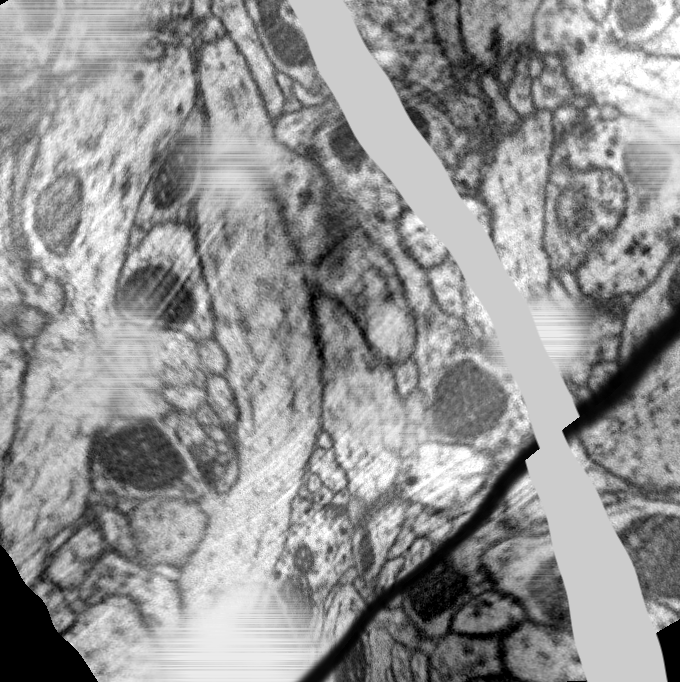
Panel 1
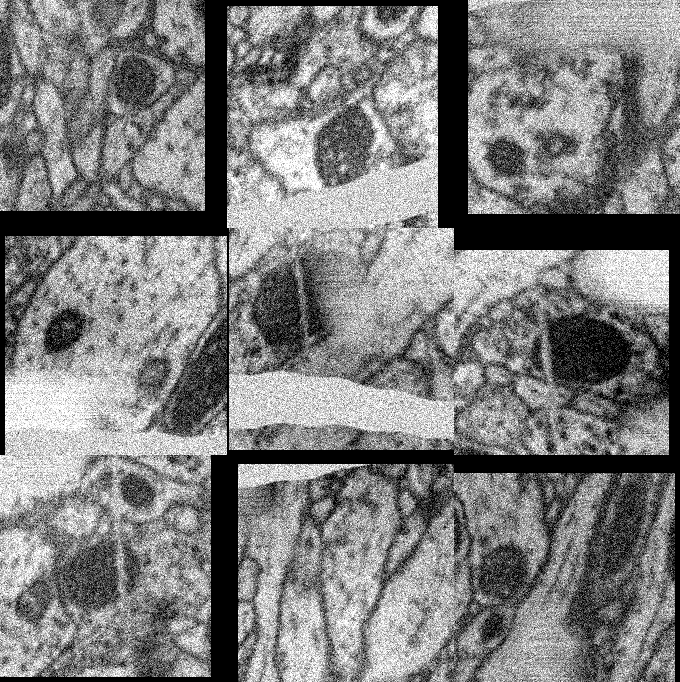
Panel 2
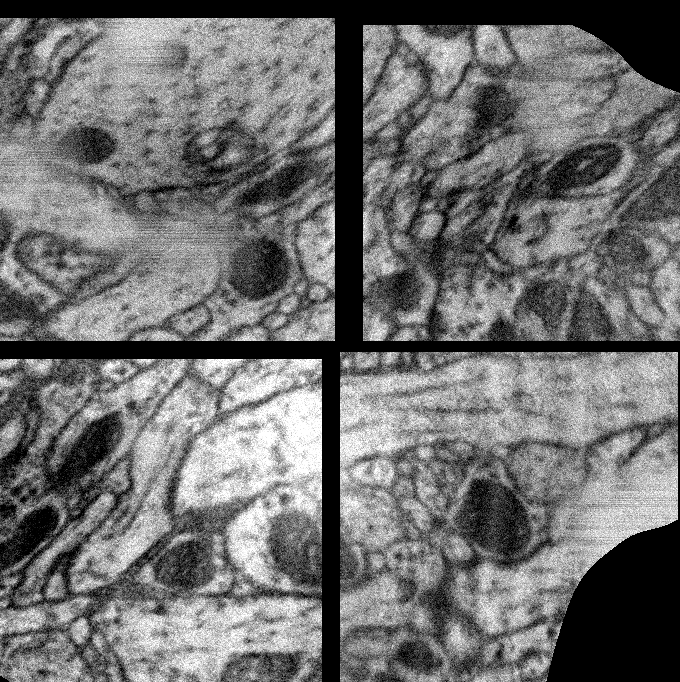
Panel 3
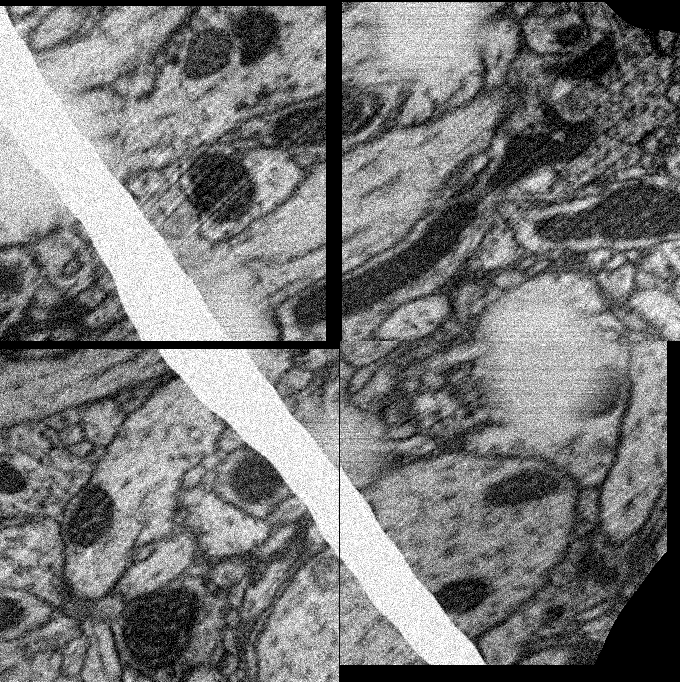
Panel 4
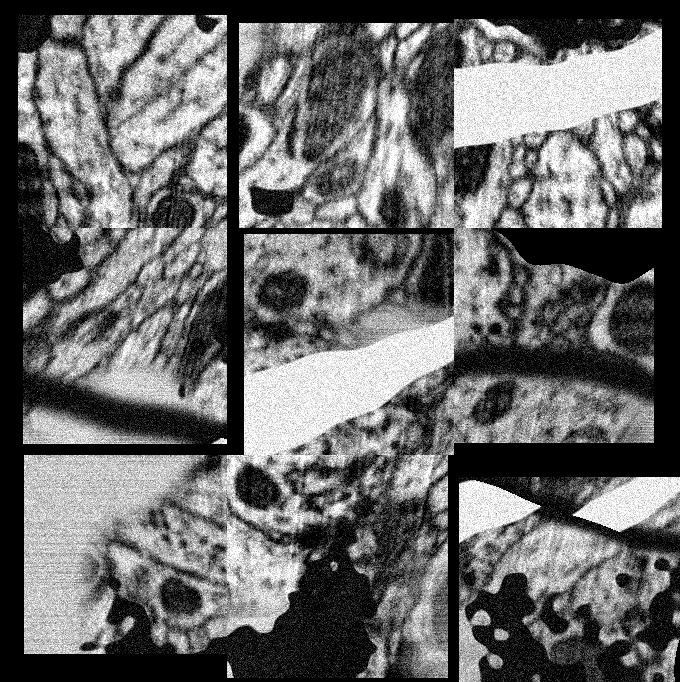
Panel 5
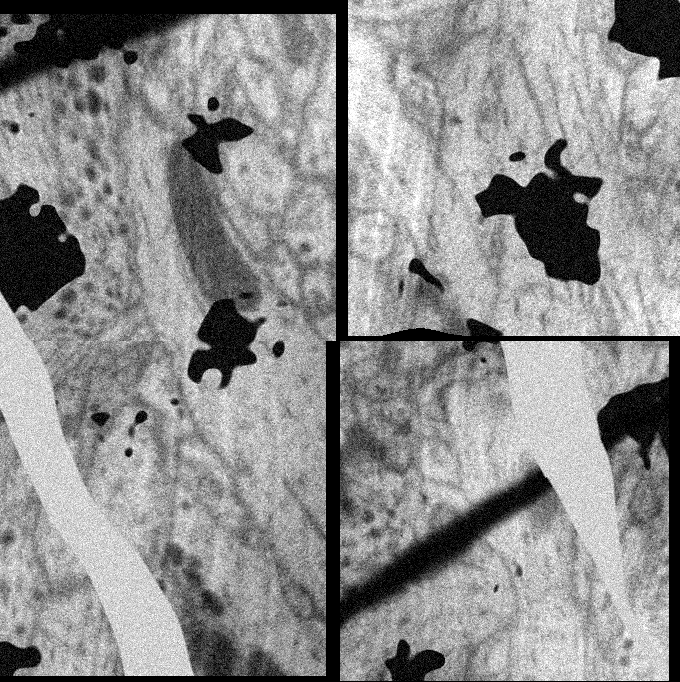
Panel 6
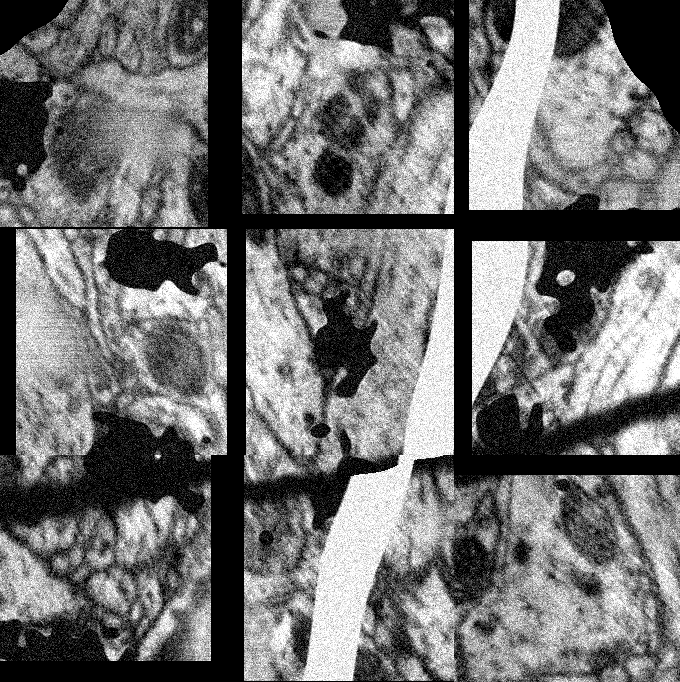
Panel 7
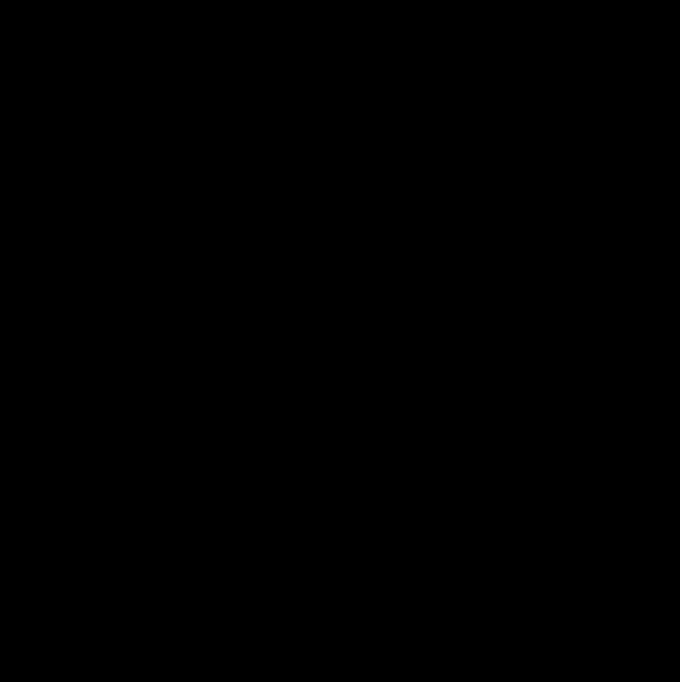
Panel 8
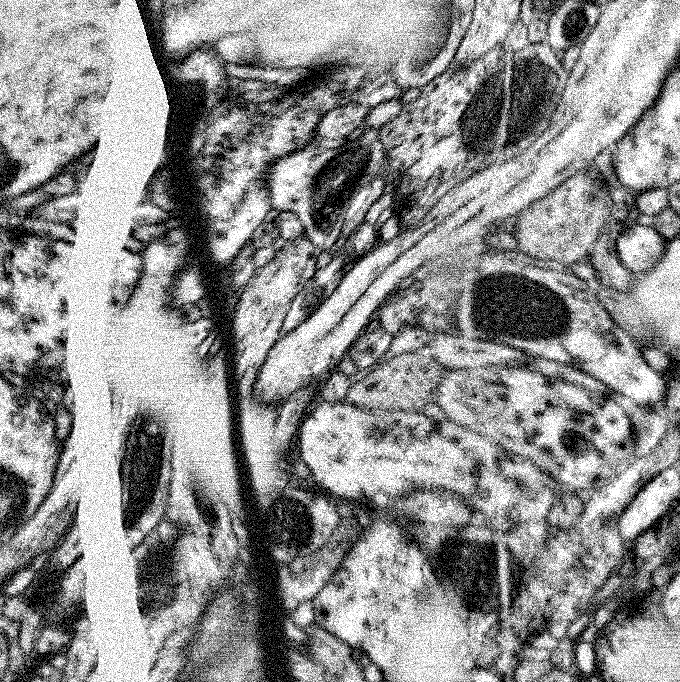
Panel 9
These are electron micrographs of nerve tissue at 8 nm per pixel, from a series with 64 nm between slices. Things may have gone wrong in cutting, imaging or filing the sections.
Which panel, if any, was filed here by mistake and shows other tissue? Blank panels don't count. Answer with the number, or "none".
6

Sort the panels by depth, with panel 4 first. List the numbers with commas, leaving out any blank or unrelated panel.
4, 7, 1, 3, 5, 2, 9

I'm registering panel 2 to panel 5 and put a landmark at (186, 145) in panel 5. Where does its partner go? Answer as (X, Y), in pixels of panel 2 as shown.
(143, 1)

